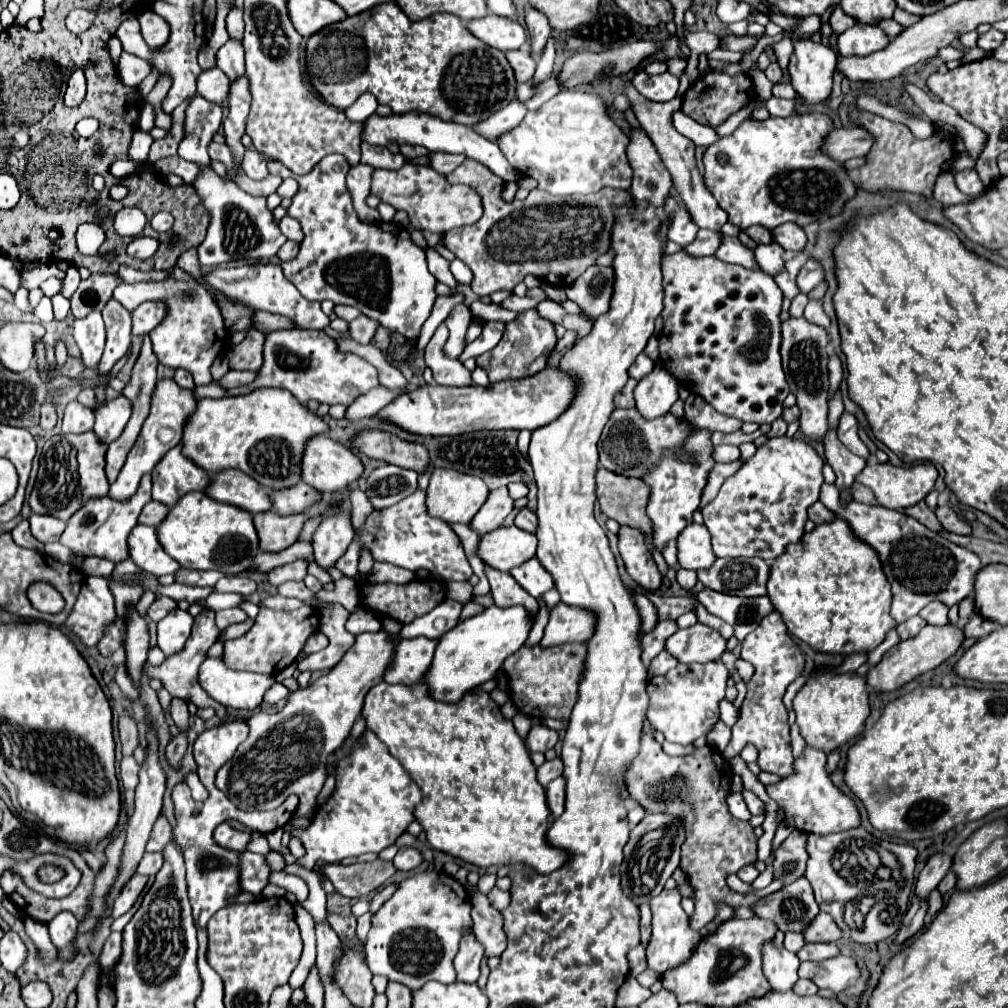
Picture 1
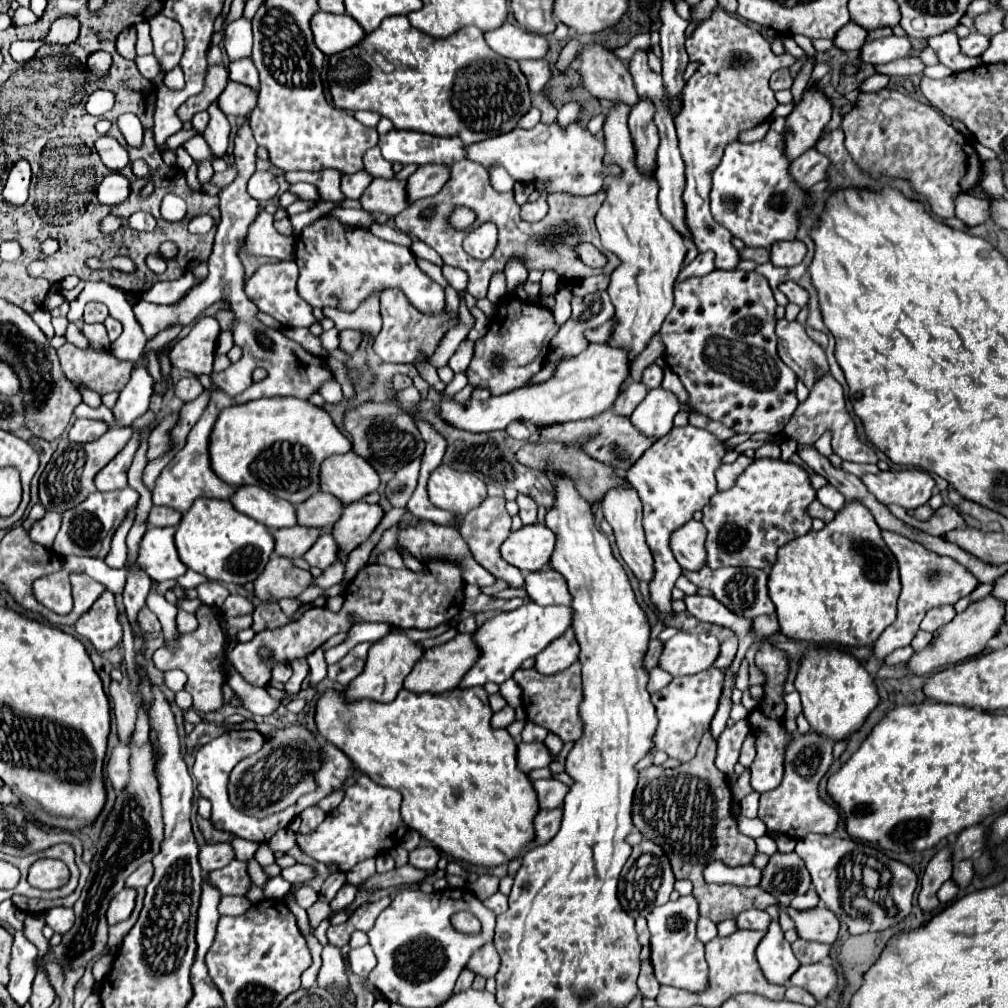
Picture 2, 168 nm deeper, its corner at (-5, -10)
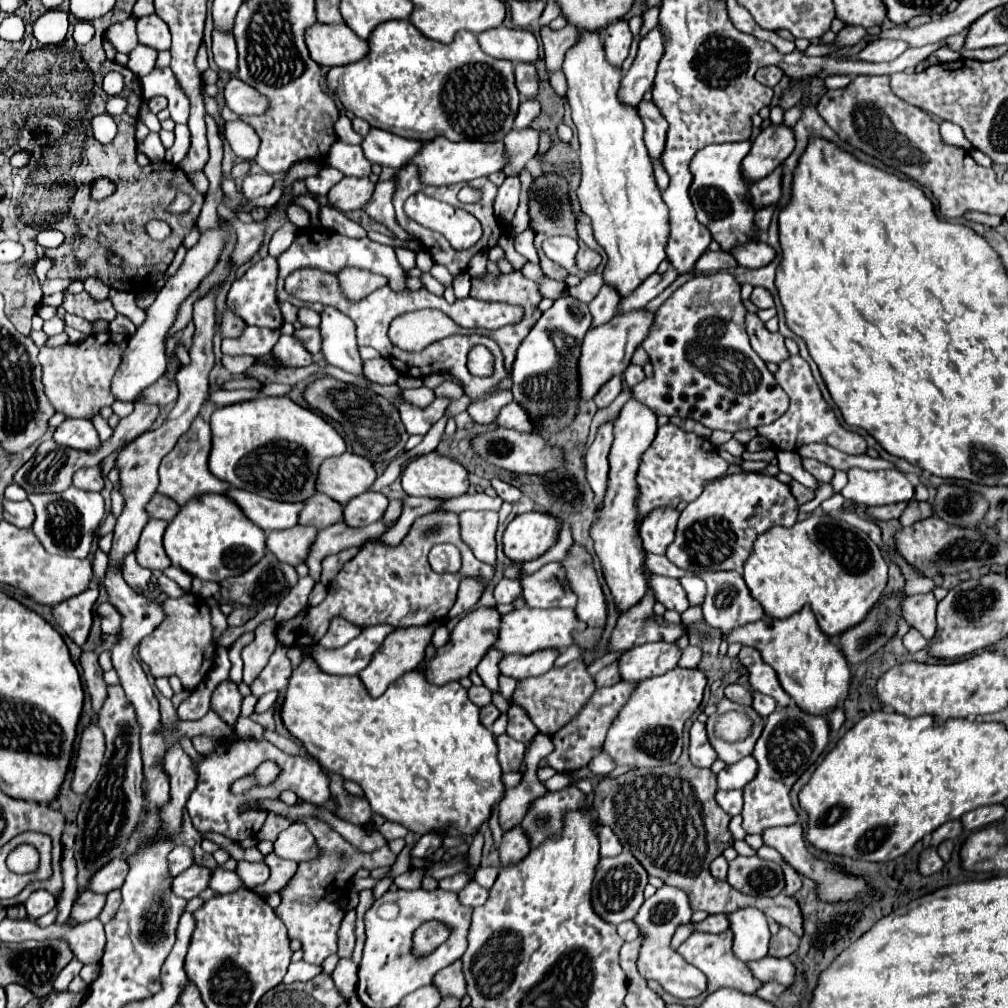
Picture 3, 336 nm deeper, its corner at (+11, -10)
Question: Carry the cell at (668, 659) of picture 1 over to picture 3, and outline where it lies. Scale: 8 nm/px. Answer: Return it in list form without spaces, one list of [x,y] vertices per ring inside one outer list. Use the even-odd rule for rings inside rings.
[[[618,682],[614,686],[604,686],[604,688],[598,688],[592,698],[588,700],[588,704],[584,706],[584,710],[568,724],[564,726],[562,730],[558,730],[554,736],[552,736],[552,742],[554,742],[554,752],[548,756],[548,764],[556,770],[556,772],[562,772],[562,770],[578,770],[582,766],[586,766],[596,748],[602,746],[604,738],[606,738],[606,732],[612,724],[612,720],[618,716],[618,712],[624,708],[624,704],[628,702],[630,694],[636,690],[638,682]]]

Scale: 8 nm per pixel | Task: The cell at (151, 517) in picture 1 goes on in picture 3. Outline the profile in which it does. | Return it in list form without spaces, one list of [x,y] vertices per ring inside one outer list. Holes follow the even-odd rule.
[[[154,494],[152,500],[150,500],[148,506],[146,506],[146,512],[148,512],[150,518],[170,522],[170,520],[176,516],[178,506],[176,506],[170,498],[164,498],[164,496],[160,496],[160,494]]]

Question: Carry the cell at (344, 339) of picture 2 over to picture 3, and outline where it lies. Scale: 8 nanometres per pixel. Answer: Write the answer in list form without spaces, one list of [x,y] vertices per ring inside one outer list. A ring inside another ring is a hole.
[[[302,328],[294,332],[296,336],[300,336],[300,340],[304,342],[304,346],[308,346],[308,350],[312,354],[318,354],[322,348],[322,336],[320,336],[320,328]]]

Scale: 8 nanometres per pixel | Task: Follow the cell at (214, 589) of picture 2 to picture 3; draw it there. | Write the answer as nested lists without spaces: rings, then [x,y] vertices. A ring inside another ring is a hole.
[[[160,576],[160,578],[158,578],[158,584],[160,584],[162,590],[164,590],[168,596],[172,596],[172,598],[180,598],[180,596],[188,594],[188,590],[182,590],[174,580],[170,580],[170,578],[166,578],[166,576]]]

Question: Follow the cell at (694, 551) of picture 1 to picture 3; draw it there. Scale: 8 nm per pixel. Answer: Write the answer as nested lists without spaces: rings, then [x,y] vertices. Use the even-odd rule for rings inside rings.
[[[654,510],[644,518],[640,526],[640,538],[644,550],[652,554],[666,554],[666,548],[674,542],[678,510]]]

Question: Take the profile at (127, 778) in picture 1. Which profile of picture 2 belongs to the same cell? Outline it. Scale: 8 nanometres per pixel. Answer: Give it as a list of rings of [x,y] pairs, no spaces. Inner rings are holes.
[[[118,744],[112,748],[108,760],[108,780],[116,792],[120,792],[128,782],[128,748],[126,744]]]

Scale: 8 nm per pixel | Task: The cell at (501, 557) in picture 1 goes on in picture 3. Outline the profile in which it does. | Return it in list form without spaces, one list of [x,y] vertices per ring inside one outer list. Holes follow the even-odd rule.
[[[530,512],[516,516],[502,534],[504,554],[514,564],[524,564],[542,556],[556,544],[558,524],[554,516]]]

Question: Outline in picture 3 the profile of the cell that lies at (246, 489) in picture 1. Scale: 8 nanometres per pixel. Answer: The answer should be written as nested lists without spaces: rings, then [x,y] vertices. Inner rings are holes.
[[[230,488],[226,492],[226,496],[232,498],[240,506],[240,510],[248,516],[248,520],[252,520],[264,532],[286,530],[286,528],[296,526],[298,512],[302,510],[300,502],[296,502],[296,504],[276,502],[276,500],[268,500],[254,492],[246,492],[246,490],[238,490],[238,488]]]

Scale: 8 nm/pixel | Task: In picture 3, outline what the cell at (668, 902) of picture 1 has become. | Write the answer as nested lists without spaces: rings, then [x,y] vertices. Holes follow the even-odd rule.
[[[666,884],[660,890],[656,890],[656,894],[652,898],[644,900],[642,908],[634,916],[634,924],[638,926],[640,936],[644,938],[642,946],[640,946],[640,956],[636,960],[638,972],[646,980],[656,980],[668,994],[672,994],[676,998],[696,998],[700,992],[706,990],[704,974],[700,974],[700,970],[696,970],[694,966],[684,962],[684,958],[670,946],[674,930],[682,922],[690,922],[690,916],[692,916],[692,910],[688,906],[686,894],[682,890],[676,890]]]

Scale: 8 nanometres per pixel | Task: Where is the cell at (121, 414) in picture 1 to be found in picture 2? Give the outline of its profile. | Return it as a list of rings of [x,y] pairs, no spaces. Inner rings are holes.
[[[136,366],[132,370],[132,376],[126,384],[126,388],[120,392],[120,398],[114,406],[114,416],[120,426],[130,426],[138,416],[142,416],[148,406],[154,392],[154,378],[148,372],[146,366]]]

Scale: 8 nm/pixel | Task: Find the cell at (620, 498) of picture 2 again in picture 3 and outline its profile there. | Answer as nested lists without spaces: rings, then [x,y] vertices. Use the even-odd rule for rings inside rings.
[[[612,422],[604,424],[596,440],[586,452],[586,480],[594,492],[594,504],[600,508],[604,504],[606,488],[608,488],[608,452],[612,446]]]

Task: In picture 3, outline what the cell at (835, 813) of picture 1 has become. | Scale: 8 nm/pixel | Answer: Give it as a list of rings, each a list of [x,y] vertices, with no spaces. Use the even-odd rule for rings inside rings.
[[[788,706],[784,710],[776,708],[768,716],[762,736],[758,738],[752,756],[758,762],[756,778],[742,790],[744,792],[744,810],[742,810],[742,828],[748,834],[760,834],[766,828],[798,824],[800,816],[792,806],[790,788],[794,782],[818,760],[828,744],[830,728],[824,718],[810,718],[798,706]]]

